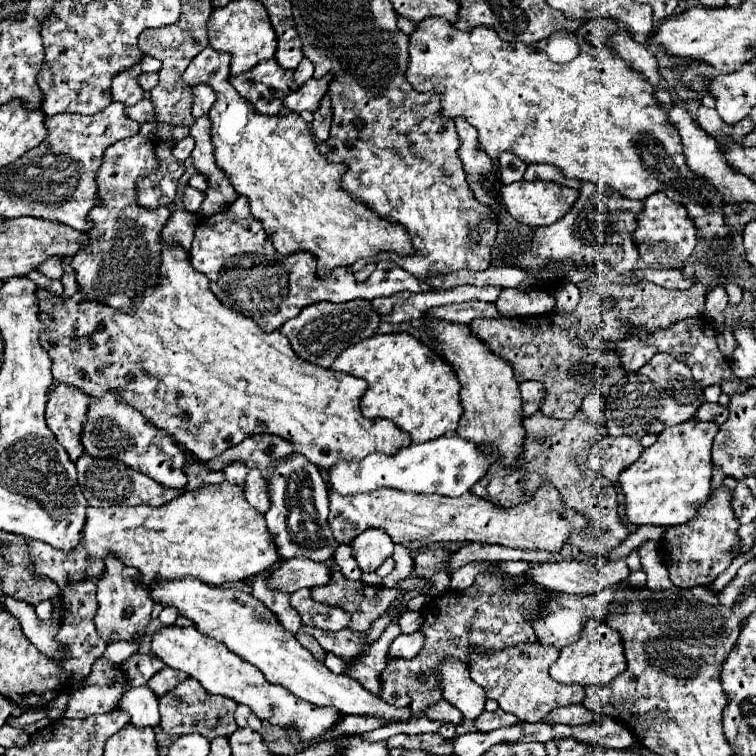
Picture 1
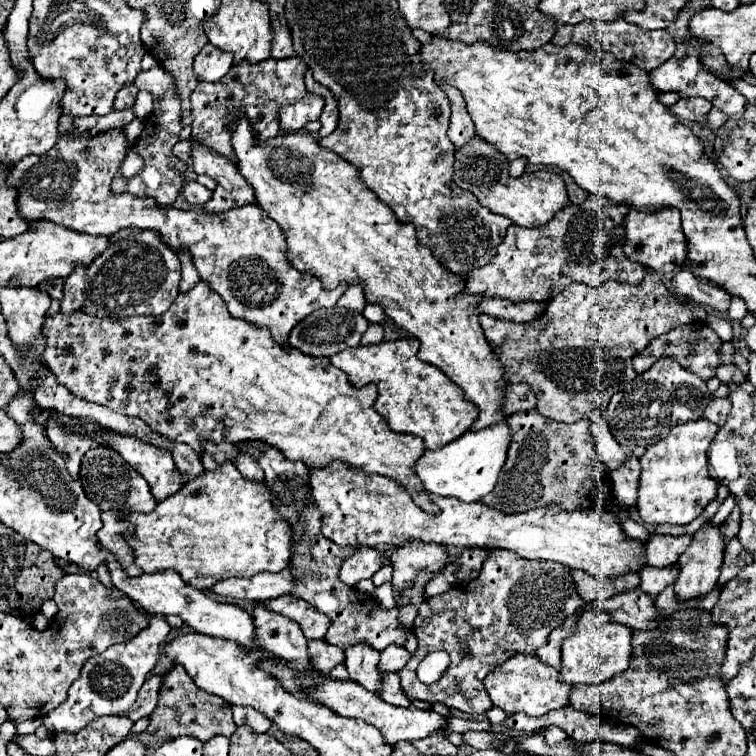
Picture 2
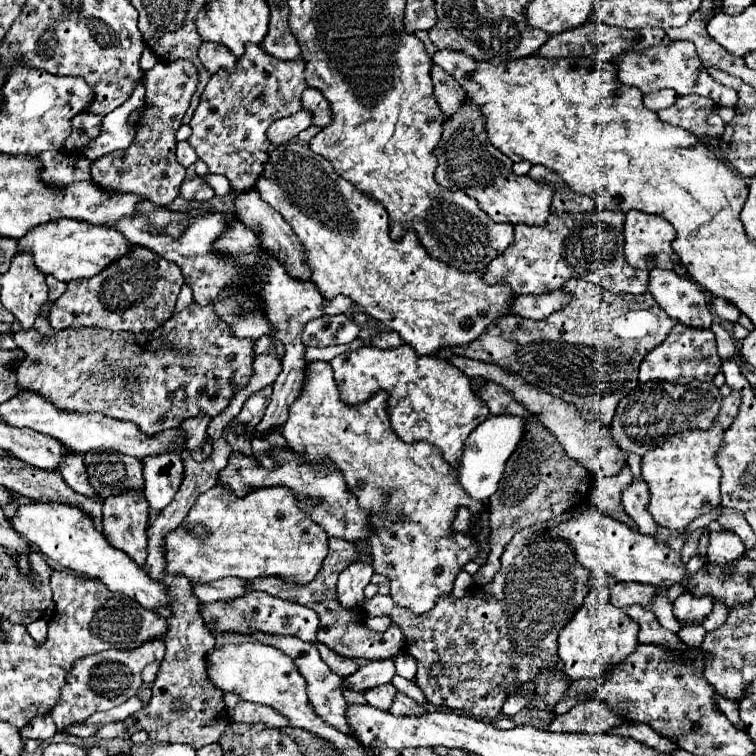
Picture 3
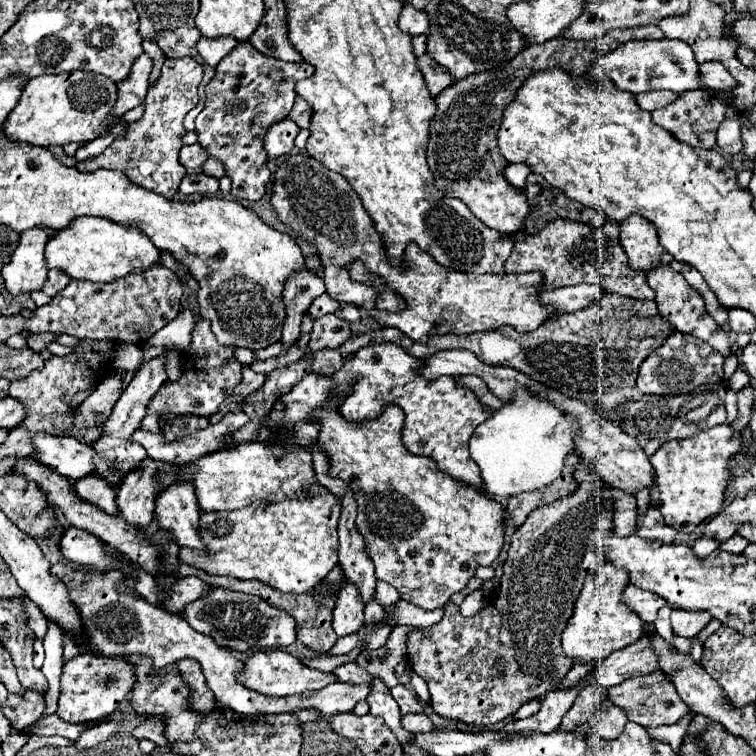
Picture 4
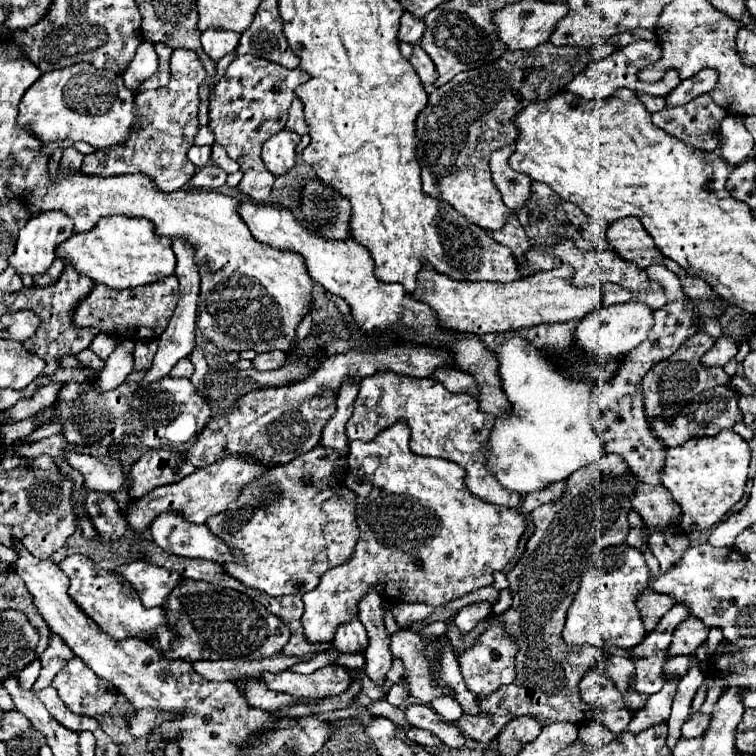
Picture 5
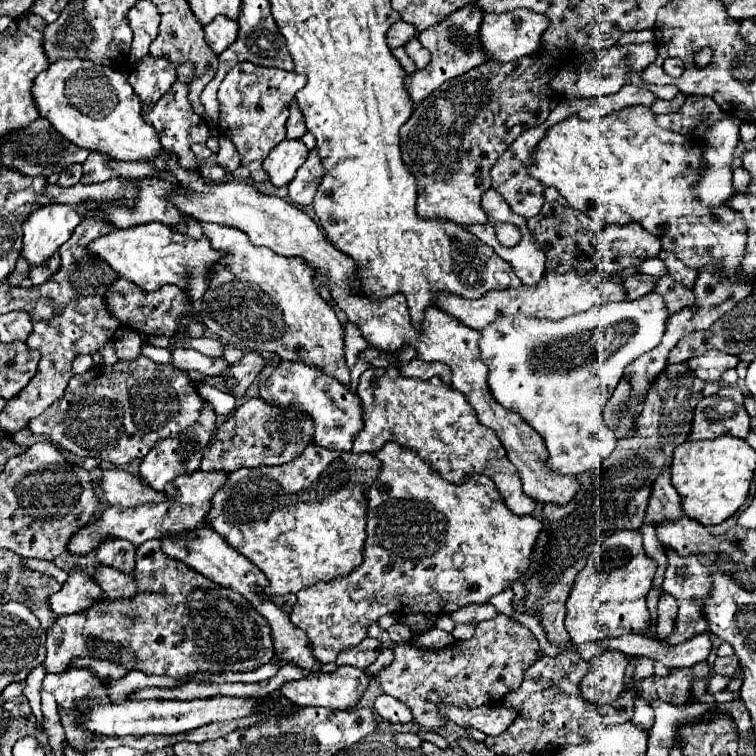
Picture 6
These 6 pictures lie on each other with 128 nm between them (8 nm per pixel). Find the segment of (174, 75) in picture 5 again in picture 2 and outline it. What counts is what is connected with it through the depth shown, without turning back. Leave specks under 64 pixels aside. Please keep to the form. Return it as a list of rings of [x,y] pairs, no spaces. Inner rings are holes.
[[[156,64],[156,68],[140,72],[136,76],[134,84],[138,90],[148,90],[154,98],[160,98],[160,104],[154,108],[152,114],[148,114],[144,118],[144,132],[136,140],[136,152],[140,152],[140,156],[144,156],[142,172],[132,176],[130,180],[124,180],[118,174],[112,180],[112,192],[114,194],[130,192],[140,198],[154,198],[156,204],[160,204],[160,206],[170,206],[176,200],[180,188],[184,186],[184,172],[186,172],[186,164],[182,160],[176,160],[176,156],[172,152],[174,144],[178,142],[178,134],[182,130],[182,126],[180,126],[180,100],[176,96],[174,80],[168,74],[164,74],[164,68],[160,68],[160,64]]]

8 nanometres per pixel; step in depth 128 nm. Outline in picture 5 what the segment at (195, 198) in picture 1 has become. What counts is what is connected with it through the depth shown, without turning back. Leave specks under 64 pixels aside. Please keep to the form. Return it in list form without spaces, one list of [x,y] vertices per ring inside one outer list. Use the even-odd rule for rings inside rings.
[[[206,166],[200,168],[192,180],[188,182],[190,190],[218,190],[226,182],[226,172],[220,170],[218,166]]]

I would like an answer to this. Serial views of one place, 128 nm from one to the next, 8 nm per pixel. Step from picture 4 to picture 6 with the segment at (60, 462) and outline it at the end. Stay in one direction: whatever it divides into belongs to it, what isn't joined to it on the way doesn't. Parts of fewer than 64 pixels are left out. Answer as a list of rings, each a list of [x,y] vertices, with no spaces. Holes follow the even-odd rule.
[[[102,468],[98,486],[104,492],[104,500],[108,504],[116,504],[124,508],[164,500],[164,492],[152,490],[140,478],[120,468]]]

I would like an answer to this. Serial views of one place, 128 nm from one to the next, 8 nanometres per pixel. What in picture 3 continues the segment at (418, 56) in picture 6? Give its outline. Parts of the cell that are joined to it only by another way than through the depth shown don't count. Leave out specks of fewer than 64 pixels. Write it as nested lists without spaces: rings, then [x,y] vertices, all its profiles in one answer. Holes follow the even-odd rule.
[[[434,64],[432,68],[432,82],[434,82],[434,96],[440,102],[440,108],[446,118],[452,118],[460,108],[466,104],[466,92],[448,76],[440,66]]]

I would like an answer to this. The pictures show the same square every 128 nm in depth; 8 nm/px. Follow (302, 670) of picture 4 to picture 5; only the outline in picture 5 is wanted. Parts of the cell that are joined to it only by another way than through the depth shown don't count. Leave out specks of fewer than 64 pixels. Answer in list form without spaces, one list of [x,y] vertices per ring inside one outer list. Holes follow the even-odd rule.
[[[336,664],[320,668],[312,674],[298,674],[292,670],[282,670],[278,674],[264,672],[262,680],[268,686],[268,690],[286,692],[294,696],[306,696],[306,698],[336,696],[344,692],[352,682],[346,668],[336,666]]]

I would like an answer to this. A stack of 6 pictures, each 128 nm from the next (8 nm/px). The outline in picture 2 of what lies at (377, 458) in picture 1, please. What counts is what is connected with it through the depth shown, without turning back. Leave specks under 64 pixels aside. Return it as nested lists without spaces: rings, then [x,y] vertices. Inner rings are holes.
[[[506,422],[494,424],[492,428],[480,432],[466,432],[442,448],[426,450],[420,460],[416,460],[414,472],[420,478],[424,490],[436,496],[454,496],[464,502],[478,502],[496,486],[498,474],[506,460],[508,440],[510,430]]]

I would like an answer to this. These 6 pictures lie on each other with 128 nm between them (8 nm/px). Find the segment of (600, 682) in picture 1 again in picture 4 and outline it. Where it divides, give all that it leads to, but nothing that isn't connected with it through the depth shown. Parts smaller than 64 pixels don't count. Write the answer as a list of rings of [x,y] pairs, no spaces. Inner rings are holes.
[[[602,564],[594,576],[588,576],[584,588],[574,604],[574,616],[568,620],[562,632],[562,648],[568,658],[576,664],[598,662],[604,656],[634,644],[644,634],[644,622],[620,602],[620,592],[628,584],[628,574],[624,570],[612,568],[612,564]]]

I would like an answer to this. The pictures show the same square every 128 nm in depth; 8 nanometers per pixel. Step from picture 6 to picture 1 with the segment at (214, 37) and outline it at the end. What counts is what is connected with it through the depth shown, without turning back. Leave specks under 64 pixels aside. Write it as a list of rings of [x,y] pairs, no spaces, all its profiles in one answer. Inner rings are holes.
[[[204,48],[198,56],[192,58],[190,66],[184,70],[182,80],[190,86],[206,84],[216,92],[216,102],[212,104],[208,116],[212,122],[210,138],[214,144],[214,158],[218,168],[224,170],[226,178],[230,180],[232,188],[238,194],[248,196],[252,214],[262,220],[264,230],[268,232],[268,238],[272,240],[272,246],[280,254],[292,254],[298,250],[312,252],[320,266],[324,268],[324,276],[336,268],[336,266],[348,266],[356,262],[358,258],[374,256],[380,250],[392,250],[396,254],[412,254],[412,244],[408,240],[408,234],[404,226],[392,224],[388,220],[376,218],[374,212],[370,212],[364,204],[352,200],[342,188],[340,188],[340,176],[346,172],[344,164],[328,162],[316,148],[316,140],[310,132],[310,126],[296,114],[278,114],[278,116],[266,116],[258,114],[254,104],[250,104],[246,98],[242,98],[230,84],[230,56],[228,52],[218,52],[214,48]]]

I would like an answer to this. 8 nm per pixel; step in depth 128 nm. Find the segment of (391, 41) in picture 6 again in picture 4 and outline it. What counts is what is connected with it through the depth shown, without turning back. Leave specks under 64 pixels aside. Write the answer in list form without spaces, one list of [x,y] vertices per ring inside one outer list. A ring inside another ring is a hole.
[[[406,4],[400,20],[398,20],[402,32],[410,34],[410,36],[418,36],[418,34],[428,34],[430,32],[430,22],[428,22],[428,14],[424,10],[414,8],[412,4]]]

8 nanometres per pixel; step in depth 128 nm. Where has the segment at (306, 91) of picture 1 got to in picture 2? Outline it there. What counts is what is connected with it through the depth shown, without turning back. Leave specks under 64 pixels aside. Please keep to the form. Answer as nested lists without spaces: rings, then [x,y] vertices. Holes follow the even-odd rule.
[[[306,94],[302,100],[288,104],[280,108],[278,120],[280,120],[280,130],[290,132],[290,130],[300,130],[306,126],[310,120],[318,120],[320,112],[324,108],[324,98],[318,94]]]

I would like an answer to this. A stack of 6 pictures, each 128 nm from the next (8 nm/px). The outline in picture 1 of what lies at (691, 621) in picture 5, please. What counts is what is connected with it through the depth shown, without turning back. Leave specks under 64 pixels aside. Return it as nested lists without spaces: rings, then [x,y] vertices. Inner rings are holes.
[[[720,484],[710,492],[706,504],[698,508],[692,520],[666,528],[660,546],[664,554],[664,566],[668,568],[670,580],[674,582],[676,588],[712,584],[740,554],[740,536],[738,536],[740,522],[732,508],[732,494],[734,494],[732,490]]]

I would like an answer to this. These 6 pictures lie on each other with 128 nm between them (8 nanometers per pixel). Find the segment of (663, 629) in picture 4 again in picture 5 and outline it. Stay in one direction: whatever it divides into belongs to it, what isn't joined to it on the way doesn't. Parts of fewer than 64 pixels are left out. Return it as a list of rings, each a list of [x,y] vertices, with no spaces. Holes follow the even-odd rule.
[[[672,676],[666,680],[664,688],[656,694],[652,694],[648,698],[648,704],[644,706],[644,712],[638,712],[638,716],[632,718],[632,722],[628,724],[628,730],[632,732],[642,732],[644,728],[650,728],[658,722],[666,722],[670,716],[670,708],[672,708],[672,698],[678,690],[678,676]]]

